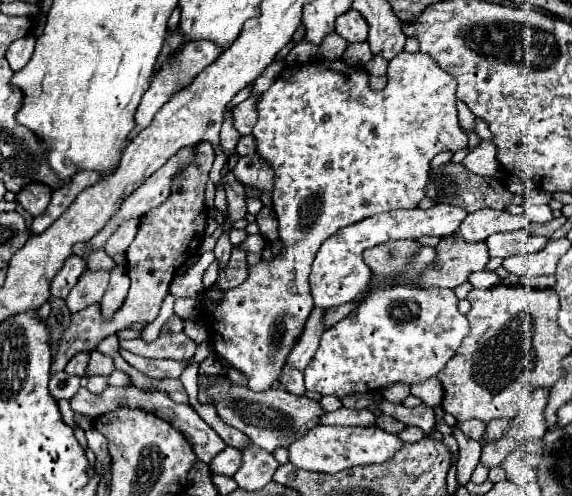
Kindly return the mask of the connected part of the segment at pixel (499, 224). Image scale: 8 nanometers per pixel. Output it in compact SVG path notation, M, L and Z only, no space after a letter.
M478 210L466 216L458 234L464 240L478 242L478 240L486 240L494 232L512 232L526 226L530 226L530 218L526 214L512 216L506 210Z

